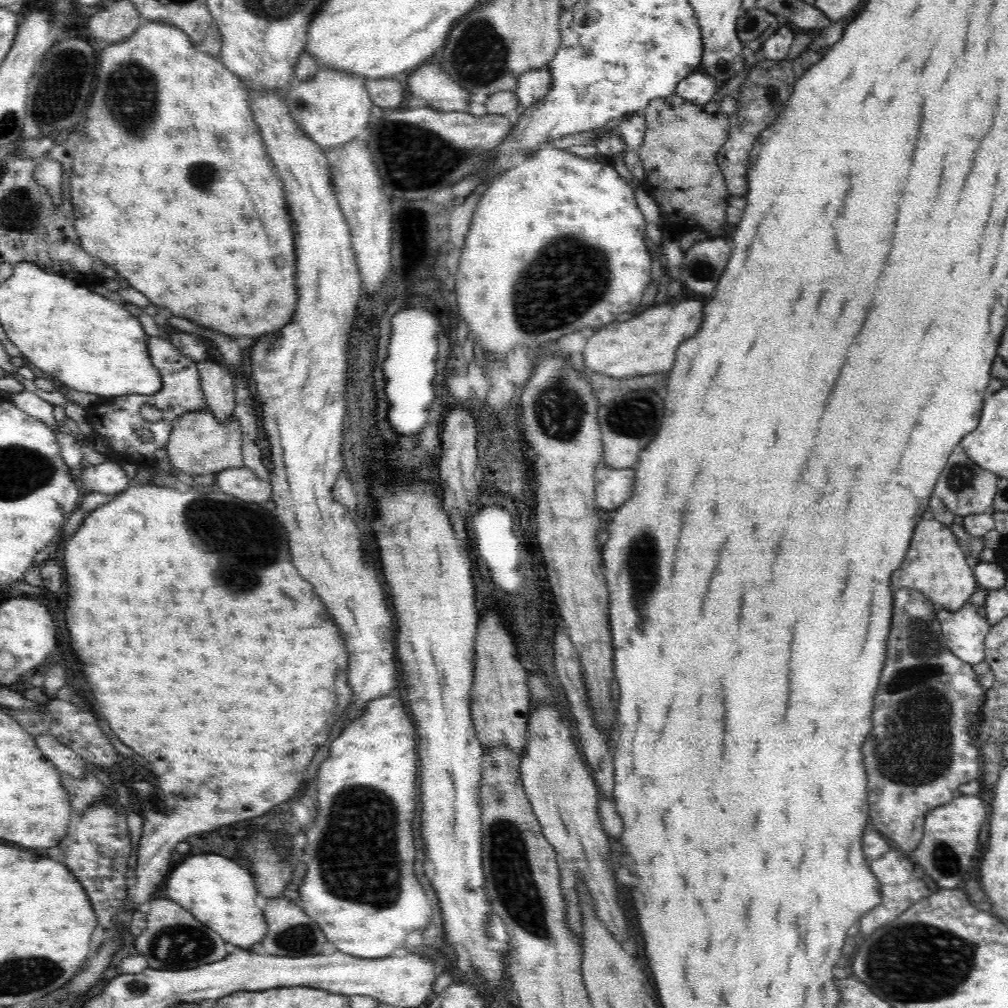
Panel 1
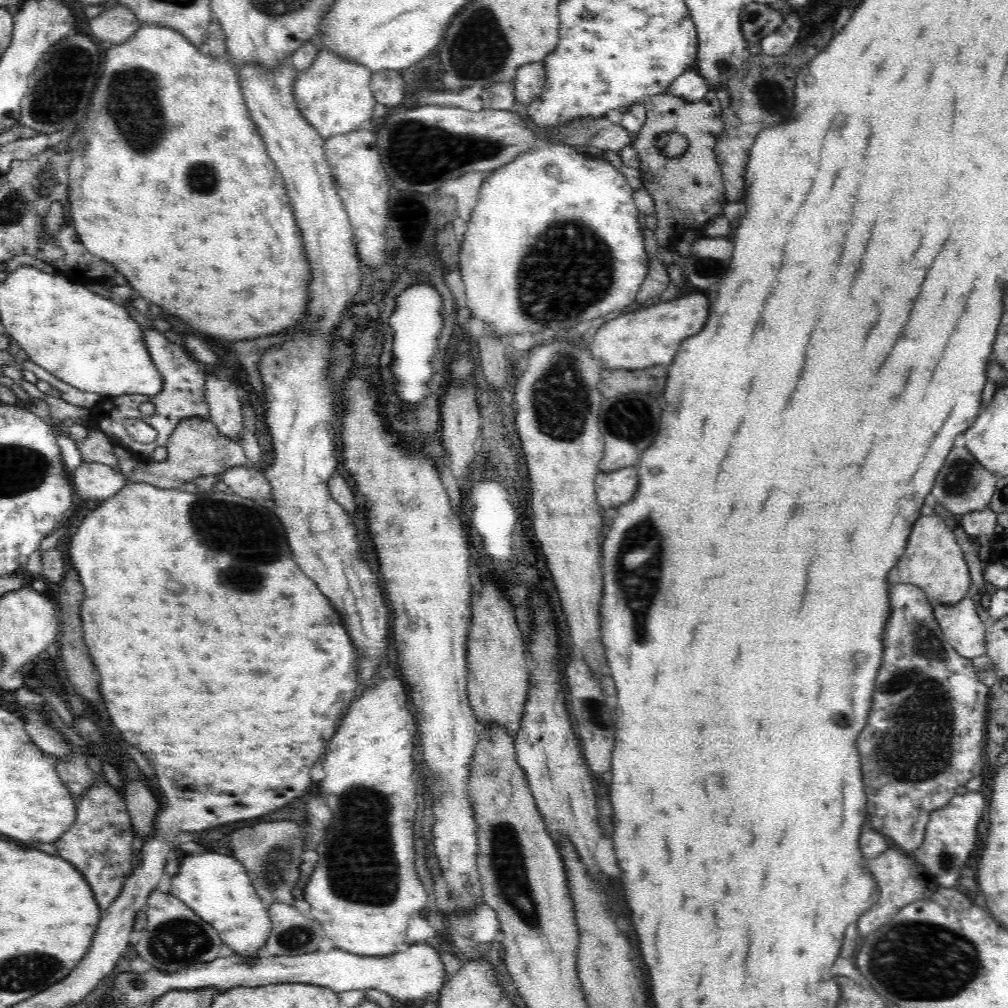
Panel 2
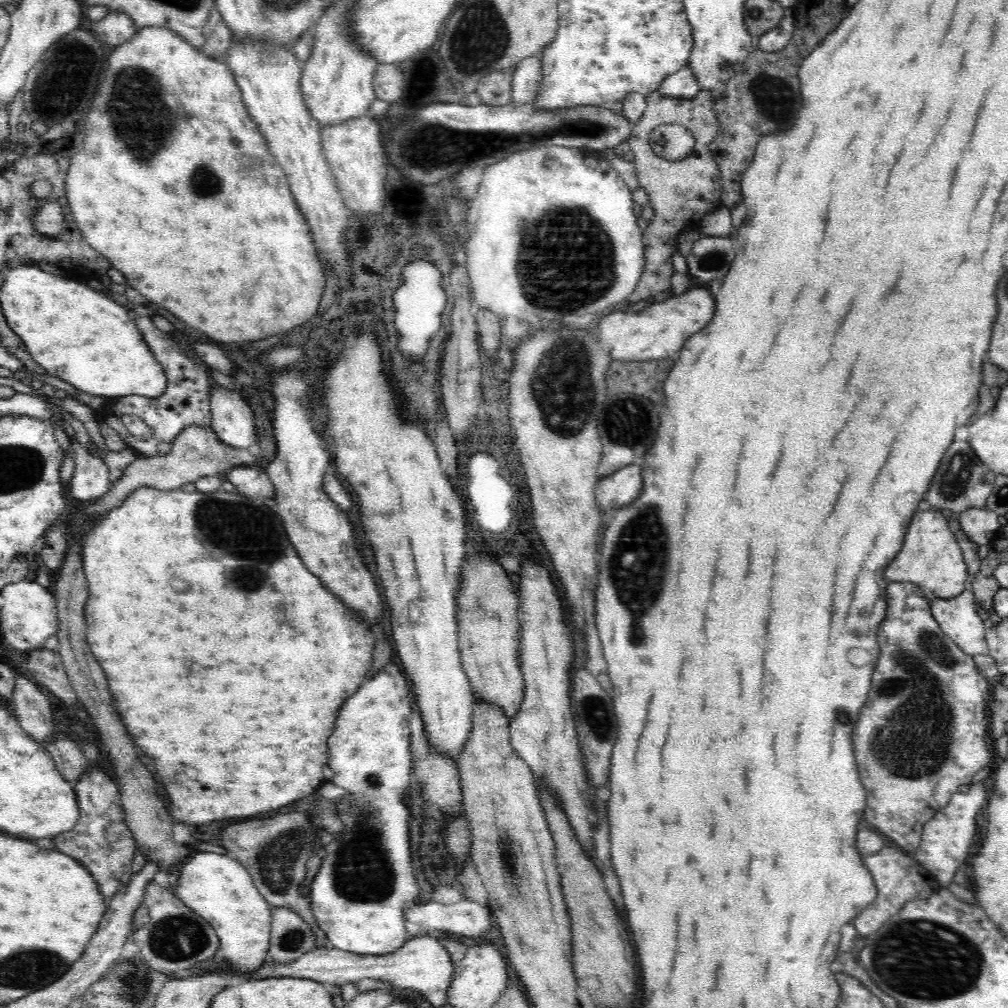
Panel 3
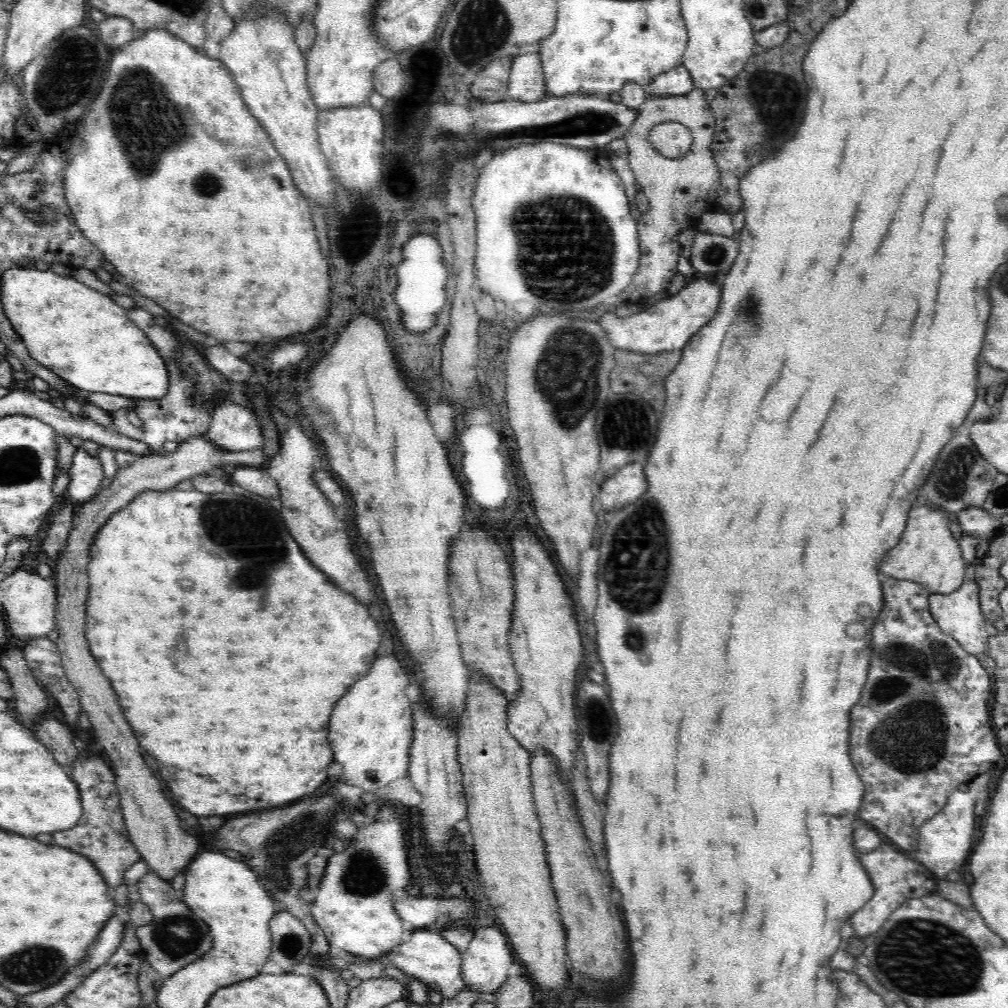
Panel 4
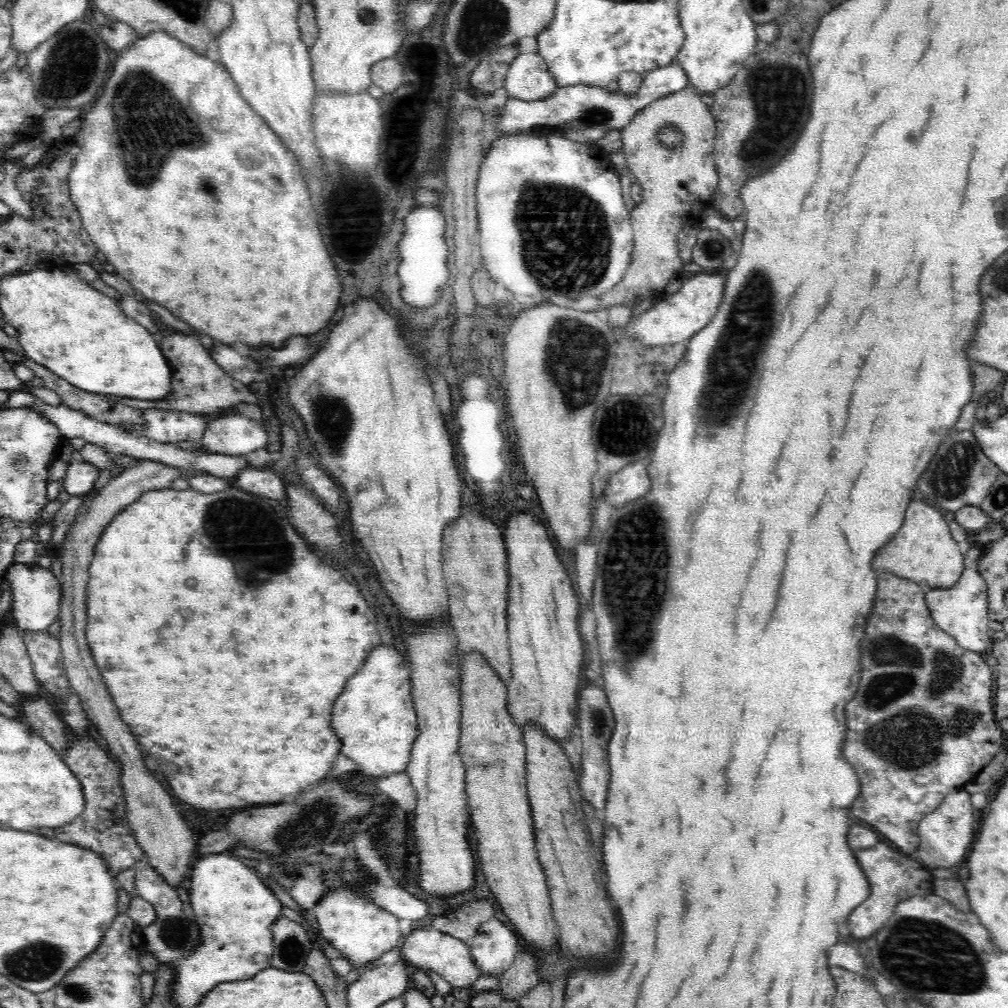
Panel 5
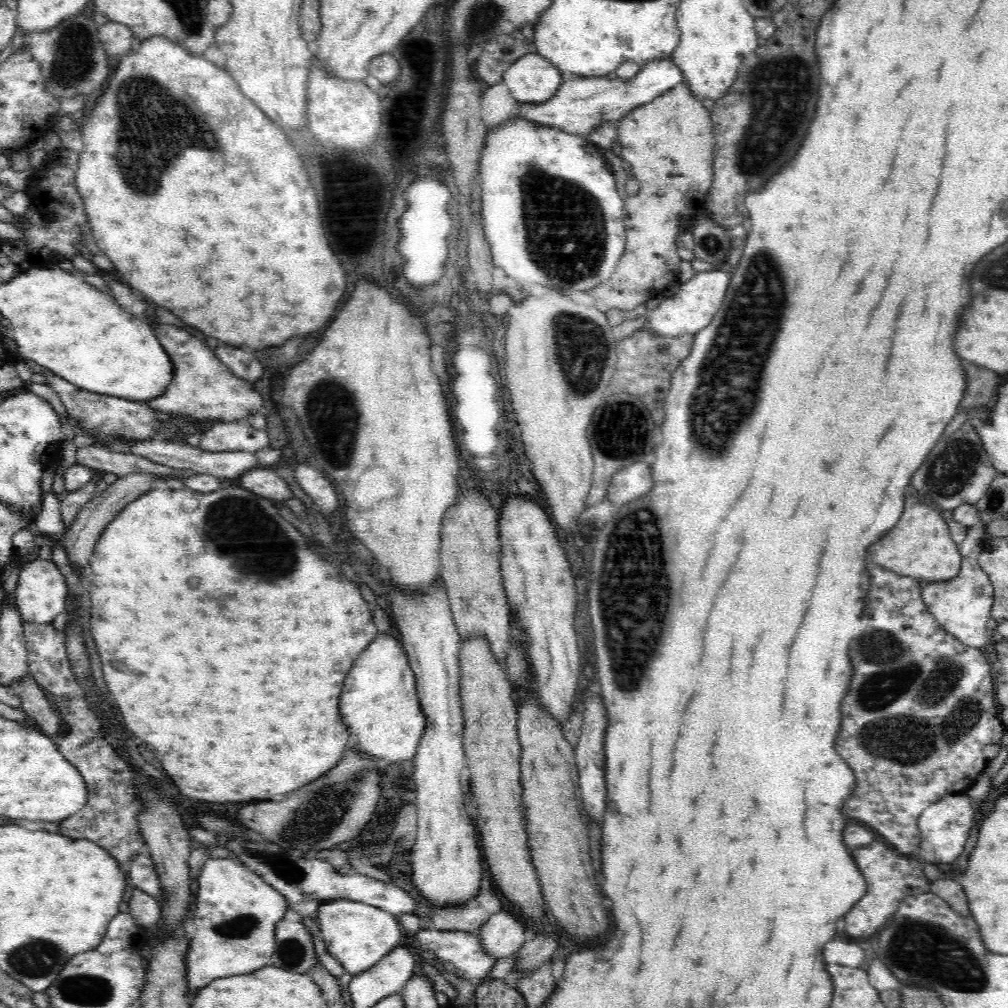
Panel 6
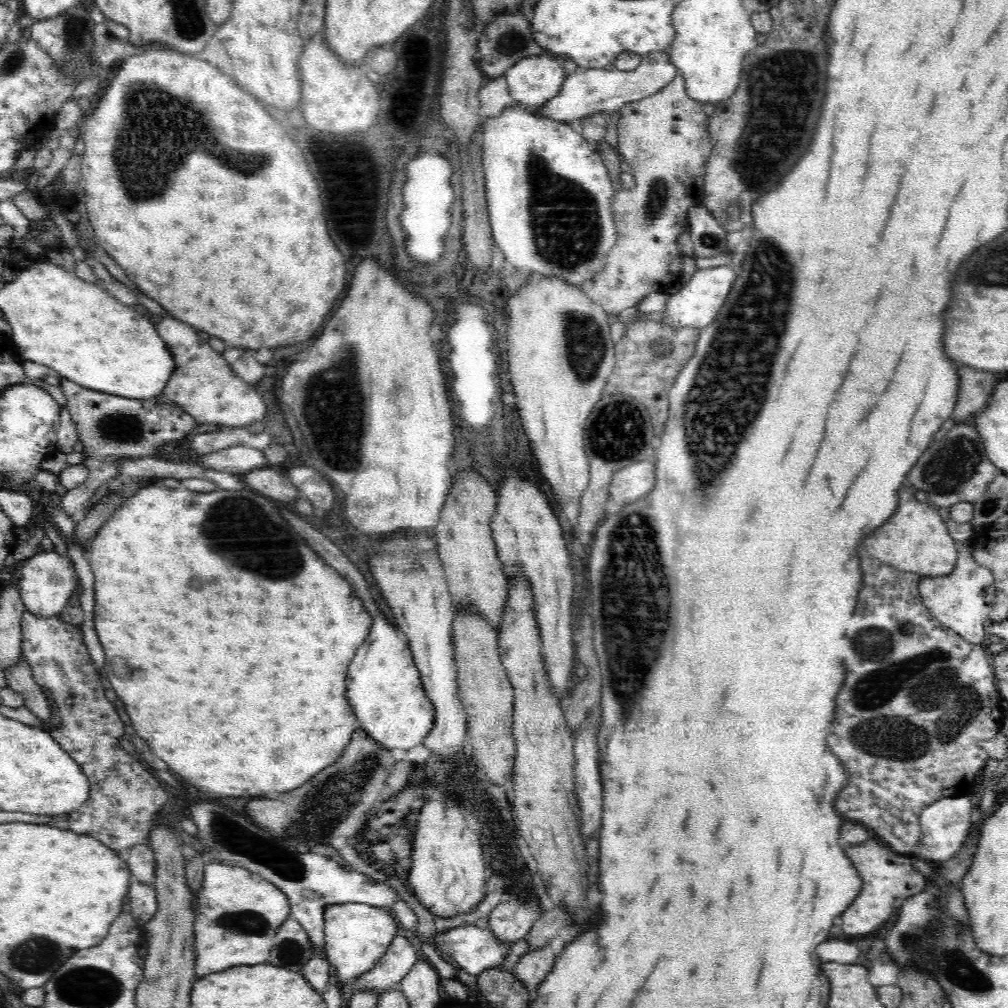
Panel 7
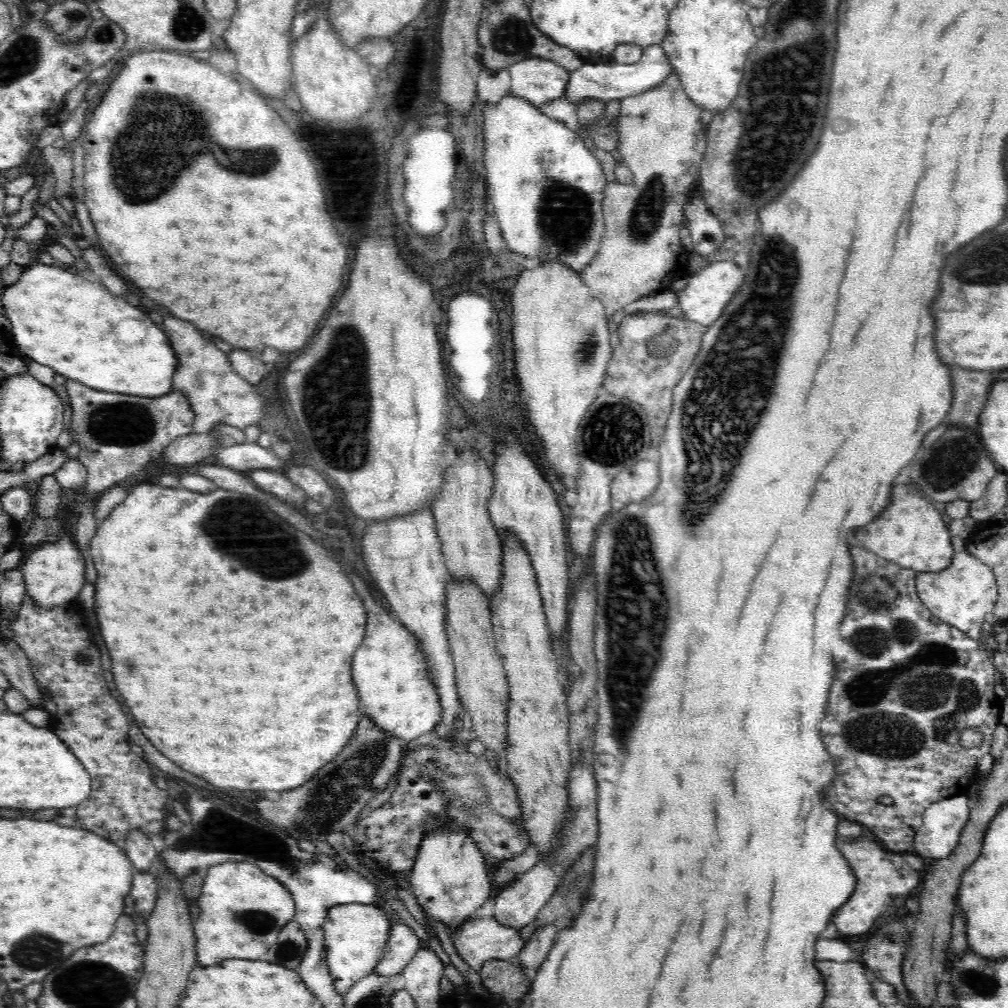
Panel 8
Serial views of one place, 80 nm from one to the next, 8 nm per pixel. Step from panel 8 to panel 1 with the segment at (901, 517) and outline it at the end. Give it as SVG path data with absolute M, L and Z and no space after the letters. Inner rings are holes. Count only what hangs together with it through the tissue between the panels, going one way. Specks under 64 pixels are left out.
M936 520L920 522L916 526L914 540L908 548L904 568L892 574L892 590L894 592L900 588L919 590L937 607L957 612L966 602L971 602L973 595L978 591L976 586L977 580L973 575L973 569L967 563L965 554L950 527Z

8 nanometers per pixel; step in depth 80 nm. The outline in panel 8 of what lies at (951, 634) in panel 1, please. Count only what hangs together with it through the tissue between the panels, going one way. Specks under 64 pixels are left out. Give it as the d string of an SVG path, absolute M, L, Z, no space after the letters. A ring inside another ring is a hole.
M965 550L954 553L948 568L940 572L917 572L915 579L918 596L930 613L954 628L959 628L972 640L979 640L982 623L996 607L999 595L992 568Z

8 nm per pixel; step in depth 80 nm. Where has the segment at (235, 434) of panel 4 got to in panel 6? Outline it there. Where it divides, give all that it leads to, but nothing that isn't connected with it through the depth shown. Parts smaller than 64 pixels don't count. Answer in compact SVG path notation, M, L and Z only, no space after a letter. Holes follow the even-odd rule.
M218 421L203 430L199 444L202 450L208 452L256 452L268 446L268 433L264 429L254 429L247 421Z

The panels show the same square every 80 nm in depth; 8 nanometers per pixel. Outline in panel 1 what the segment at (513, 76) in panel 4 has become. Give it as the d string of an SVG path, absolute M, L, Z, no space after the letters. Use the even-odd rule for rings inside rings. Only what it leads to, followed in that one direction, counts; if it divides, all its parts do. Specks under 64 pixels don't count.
M547 67L528 70L518 78L516 94L524 108L534 106L538 100L546 96L550 89L552 75Z

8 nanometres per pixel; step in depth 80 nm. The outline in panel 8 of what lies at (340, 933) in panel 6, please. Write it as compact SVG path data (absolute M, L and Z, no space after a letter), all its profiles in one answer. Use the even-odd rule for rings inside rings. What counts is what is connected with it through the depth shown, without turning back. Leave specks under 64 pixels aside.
M346 903L331 906L323 924L325 959L338 994L345 996L355 982L372 973L384 955L392 922L379 906Z

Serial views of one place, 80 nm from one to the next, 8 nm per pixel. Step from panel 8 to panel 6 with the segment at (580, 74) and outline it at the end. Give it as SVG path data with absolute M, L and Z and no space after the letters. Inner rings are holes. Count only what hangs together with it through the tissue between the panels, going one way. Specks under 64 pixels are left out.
M656 58L644 64L640 72L630 80L598 78L597 76L576 76L566 78L556 94L543 103L520 102L515 118L523 118L540 126L559 128L568 134L586 137L592 135L604 122L618 123L630 110L652 102L654 97L668 92L670 88L685 82L682 71L671 59Z

